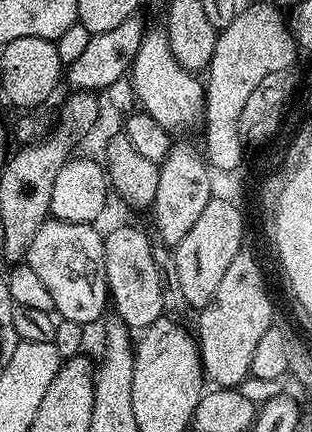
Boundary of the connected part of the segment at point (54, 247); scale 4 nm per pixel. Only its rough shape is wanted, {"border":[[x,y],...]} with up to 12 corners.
{"border":[[47,219],[27,263],[56,316],[92,326],[110,304],[102,230]]}

